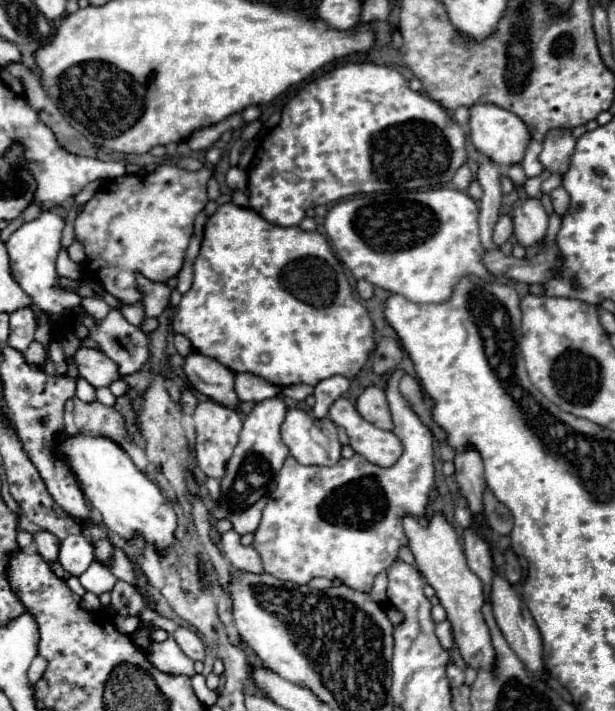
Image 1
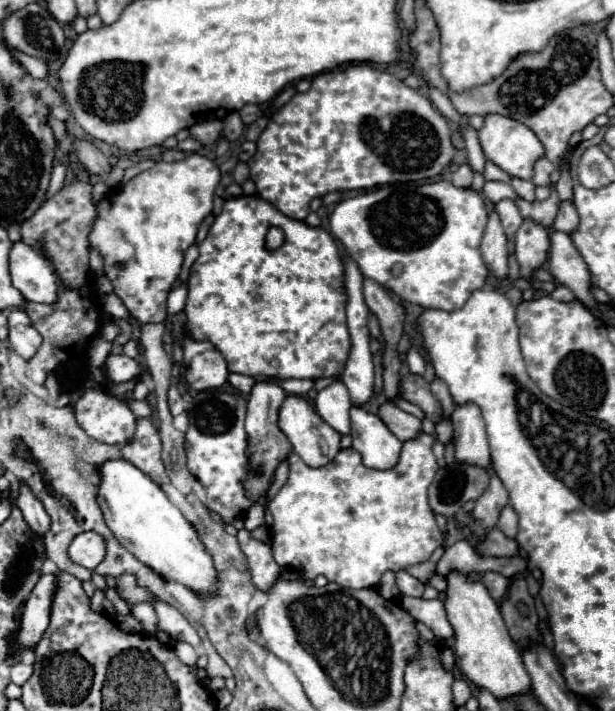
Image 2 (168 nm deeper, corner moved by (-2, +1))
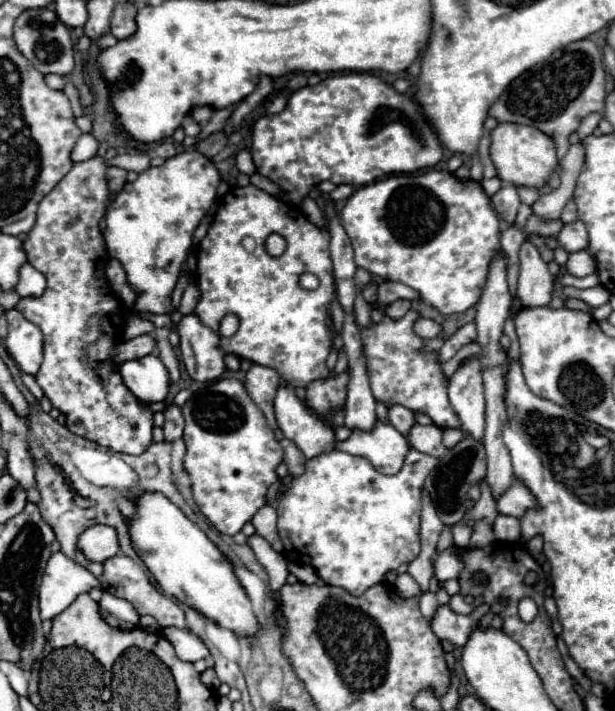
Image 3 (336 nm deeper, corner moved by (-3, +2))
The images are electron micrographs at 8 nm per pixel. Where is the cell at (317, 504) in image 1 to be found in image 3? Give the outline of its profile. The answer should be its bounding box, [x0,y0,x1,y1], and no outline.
[276,448,438,596]

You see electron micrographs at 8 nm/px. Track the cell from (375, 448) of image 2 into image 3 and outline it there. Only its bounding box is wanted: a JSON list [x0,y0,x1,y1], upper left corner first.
[336,420,410,474]

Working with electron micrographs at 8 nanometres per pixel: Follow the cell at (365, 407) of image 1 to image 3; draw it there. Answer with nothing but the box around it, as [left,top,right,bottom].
[408,424,444,458]

